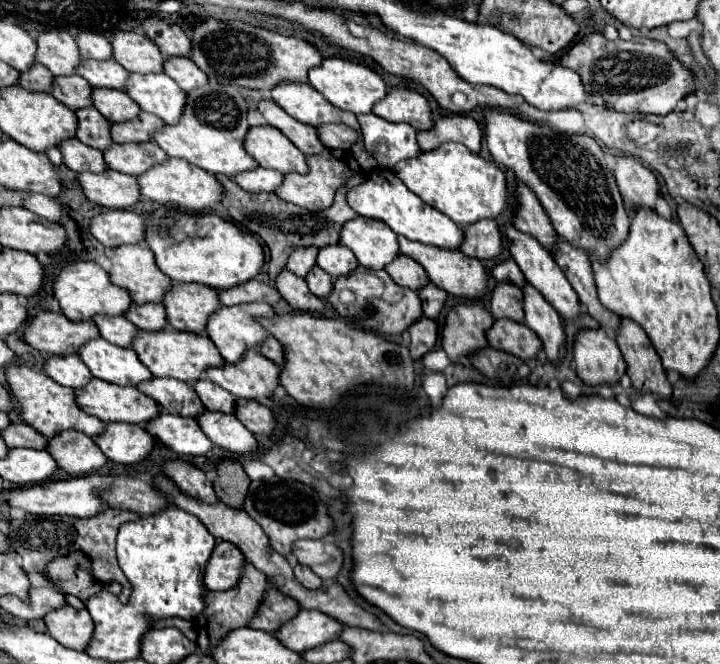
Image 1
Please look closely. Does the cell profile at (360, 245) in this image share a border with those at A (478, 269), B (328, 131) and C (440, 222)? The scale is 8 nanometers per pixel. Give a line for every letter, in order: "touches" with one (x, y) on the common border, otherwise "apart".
A: touches (398, 245)
B: apart
C: touches (382, 221)

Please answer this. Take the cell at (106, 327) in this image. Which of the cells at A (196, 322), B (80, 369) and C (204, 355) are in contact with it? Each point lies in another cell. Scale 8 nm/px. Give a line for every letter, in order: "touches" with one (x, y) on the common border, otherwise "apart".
A: apart
B: apart
C: touches (135, 339)

